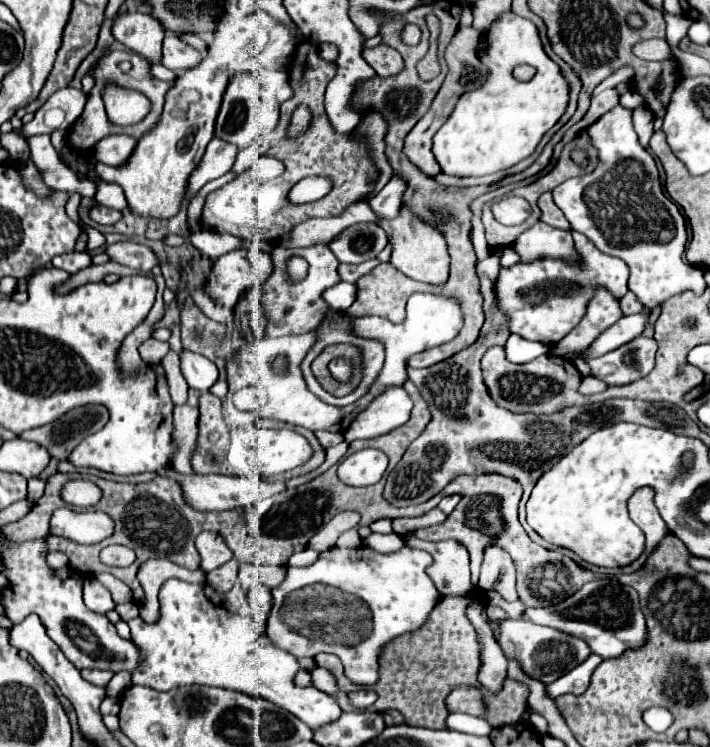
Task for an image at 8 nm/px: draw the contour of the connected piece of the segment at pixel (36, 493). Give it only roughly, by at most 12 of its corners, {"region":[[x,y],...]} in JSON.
{"region":[[42,478],[28,480],[28,500],[34,504],[44,492]]}

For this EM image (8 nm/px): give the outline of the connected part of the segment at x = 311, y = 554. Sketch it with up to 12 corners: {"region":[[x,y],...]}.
{"region":[[316,550],[296,552],[288,566],[308,566],[318,560]]}

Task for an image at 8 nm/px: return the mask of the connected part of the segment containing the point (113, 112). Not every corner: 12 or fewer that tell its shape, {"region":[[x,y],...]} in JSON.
{"region":[[104,90],[108,118],[120,126],[140,122],[150,101],[135,90]]}

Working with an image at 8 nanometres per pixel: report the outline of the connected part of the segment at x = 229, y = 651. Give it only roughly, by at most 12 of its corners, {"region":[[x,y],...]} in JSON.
{"region":[[168,580],[160,620],[128,620],[132,684],[266,698],[312,730],[334,696],[294,686],[266,638],[268,586],[248,616],[208,582]]}

